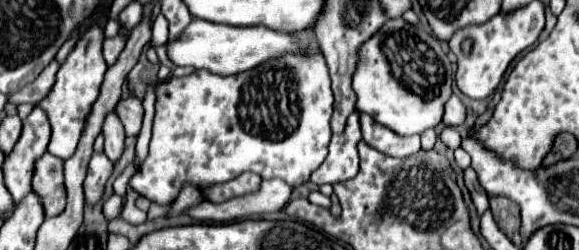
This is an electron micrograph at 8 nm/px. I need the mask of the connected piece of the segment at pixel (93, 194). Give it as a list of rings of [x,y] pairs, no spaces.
[[[93,153],[89,161],[85,183],[83,183],[87,205],[95,205],[103,197],[105,183],[111,177],[111,173],[113,173],[113,163],[109,163],[109,159],[103,153]]]

